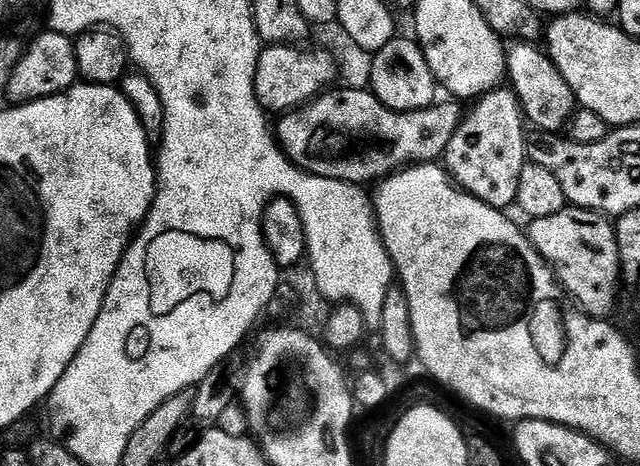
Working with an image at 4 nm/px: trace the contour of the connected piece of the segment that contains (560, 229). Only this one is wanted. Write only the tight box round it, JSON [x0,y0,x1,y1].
[526,205,622,320]

